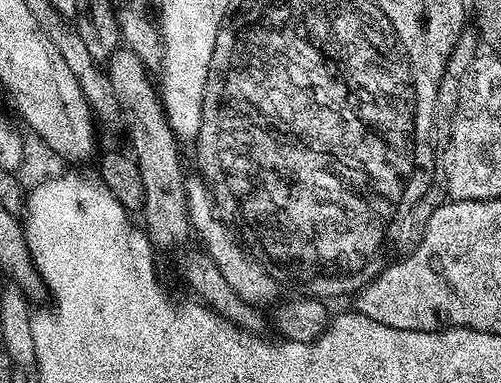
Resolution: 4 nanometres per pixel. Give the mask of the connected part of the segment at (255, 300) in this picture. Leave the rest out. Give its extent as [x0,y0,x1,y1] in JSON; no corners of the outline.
[186,177,281,308]

